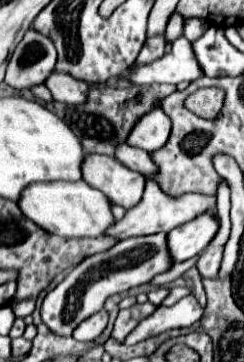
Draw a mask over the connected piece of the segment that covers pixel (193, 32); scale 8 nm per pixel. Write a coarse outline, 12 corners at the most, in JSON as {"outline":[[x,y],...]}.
{"outline":[[197,17],[185,19],[183,35],[195,41],[209,23]]}

